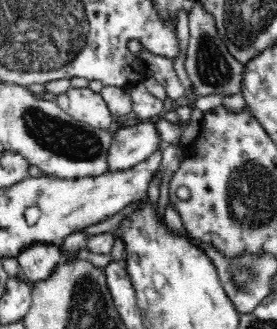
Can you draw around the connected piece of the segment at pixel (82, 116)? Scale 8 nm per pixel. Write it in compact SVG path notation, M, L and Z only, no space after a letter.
M71 87L67 92L57 94L54 99L61 110L79 122L107 130L113 122L113 115L103 100L101 93L87 88Z

